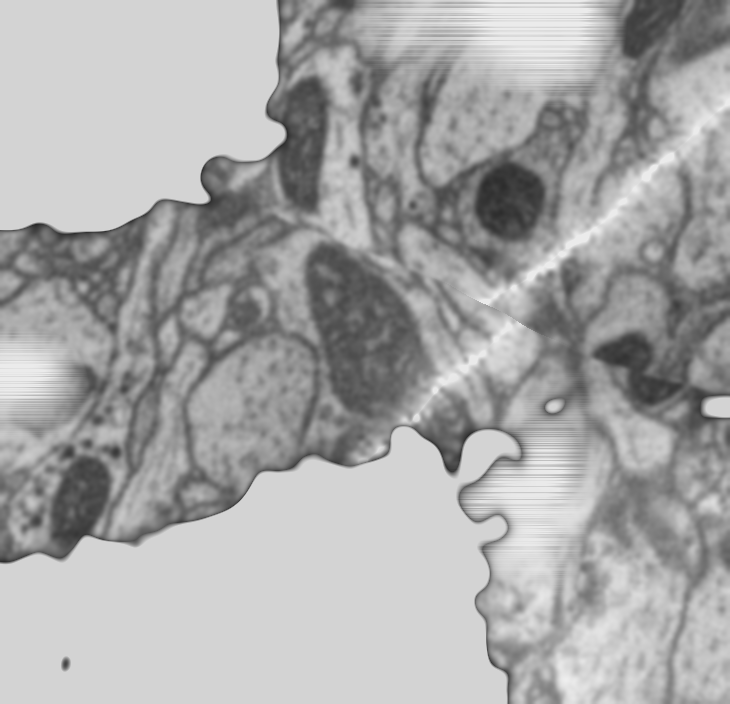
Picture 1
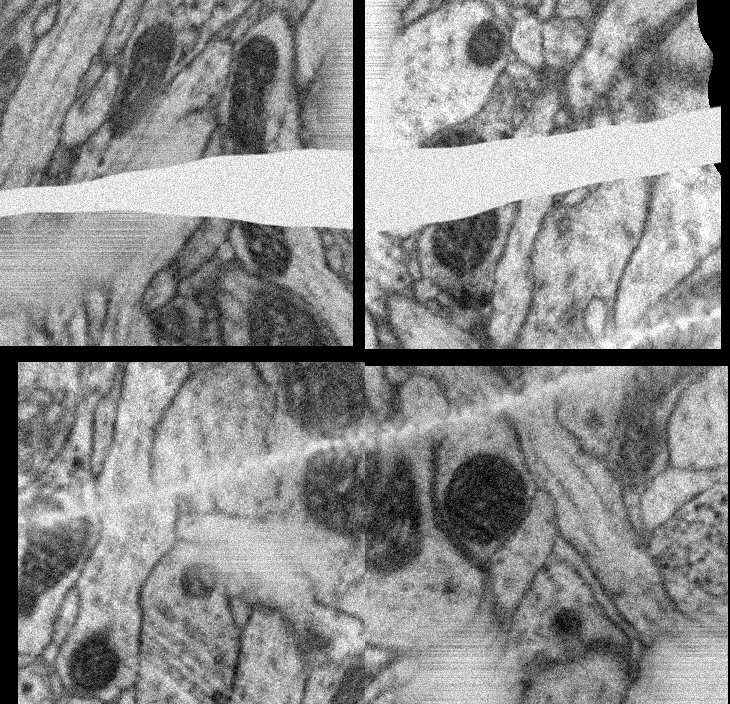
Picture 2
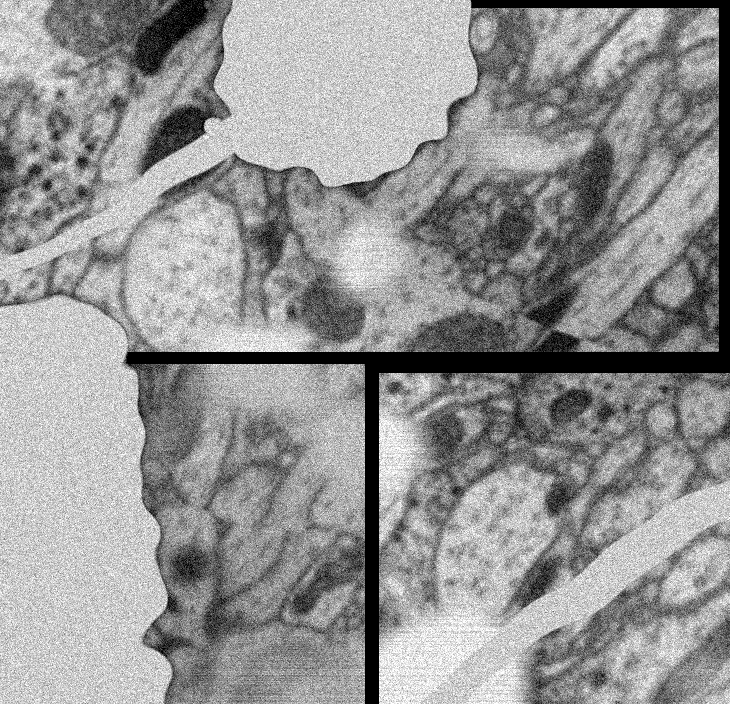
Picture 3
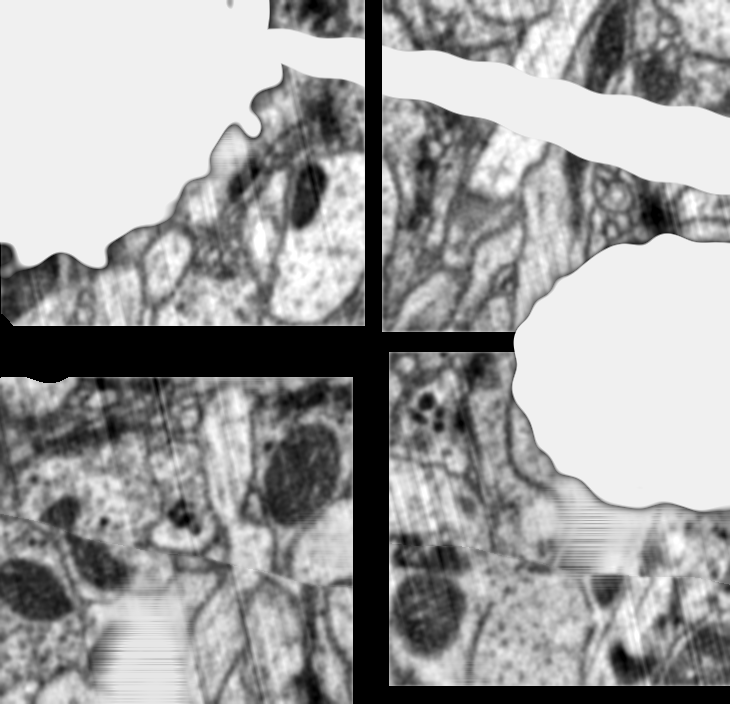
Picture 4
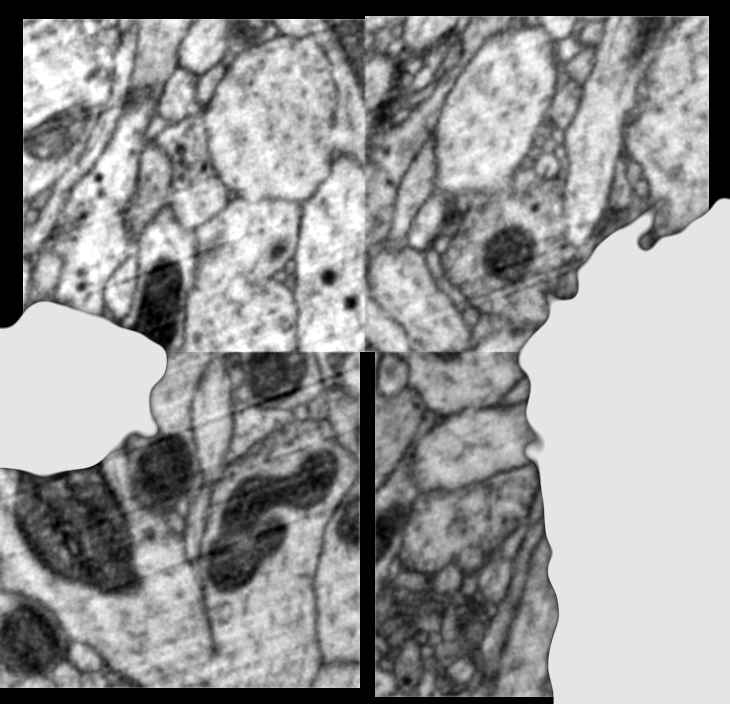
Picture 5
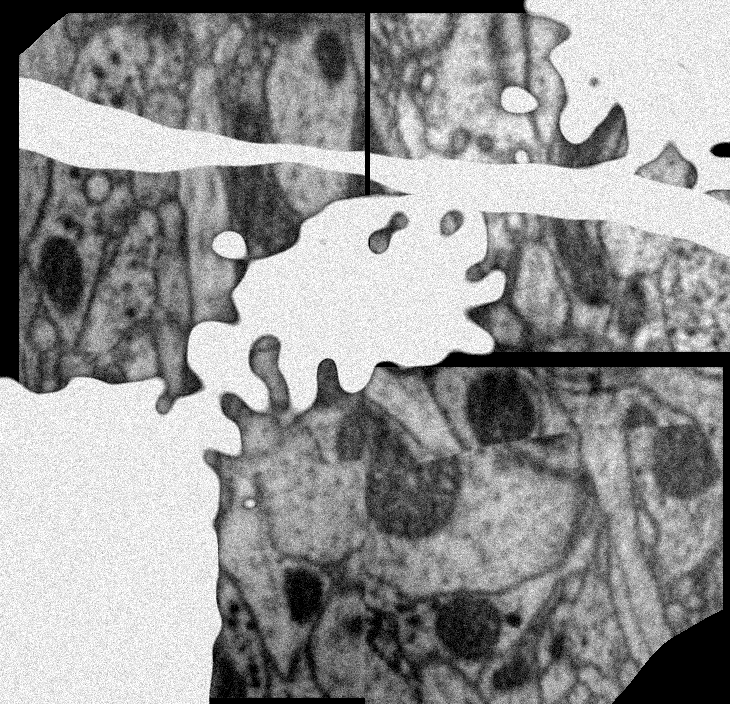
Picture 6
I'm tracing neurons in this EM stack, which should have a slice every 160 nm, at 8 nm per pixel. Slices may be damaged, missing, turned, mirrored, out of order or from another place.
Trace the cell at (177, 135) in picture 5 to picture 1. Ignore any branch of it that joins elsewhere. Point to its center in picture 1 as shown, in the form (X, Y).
(194, 494)

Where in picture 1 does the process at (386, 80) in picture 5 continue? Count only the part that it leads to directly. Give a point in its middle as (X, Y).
(366, 27)

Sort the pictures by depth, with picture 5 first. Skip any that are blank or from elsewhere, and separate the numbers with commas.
5, 1, 2, 6, 3, 4

